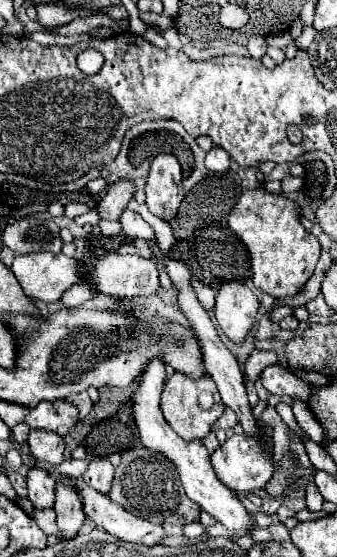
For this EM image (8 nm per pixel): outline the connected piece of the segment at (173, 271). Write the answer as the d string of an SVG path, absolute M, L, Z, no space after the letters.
M164 256L164 258L162 258L162 264L164 264L164 270L168 272L168 276L170 276L174 288L178 290L178 306L180 306L180 312L186 316L188 326L190 326L190 330L194 332L194 336L196 336L196 340L198 340L198 344L200 344L200 352L202 352L202 360L204 360L206 372L208 372L208 376L216 382L224 406L232 408L232 410L238 414L240 424L242 424L242 428L244 428L244 432L246 432L248 436L258 434L258 422L252 418L250 404L248 404L248 398L246 398L242 368L240 368L236 356L224 346L224 342L220 340L220 336L218 336L218 332L216 332L216 328L214 328L214 324L212 324L208 312L206 312L206 310L202 308L202 304L198 302L196 292L194 292L194 288L192 288L192 272L190 272L190 268L186 268L184 262L174 260L174 258L170 258L170 256Z

